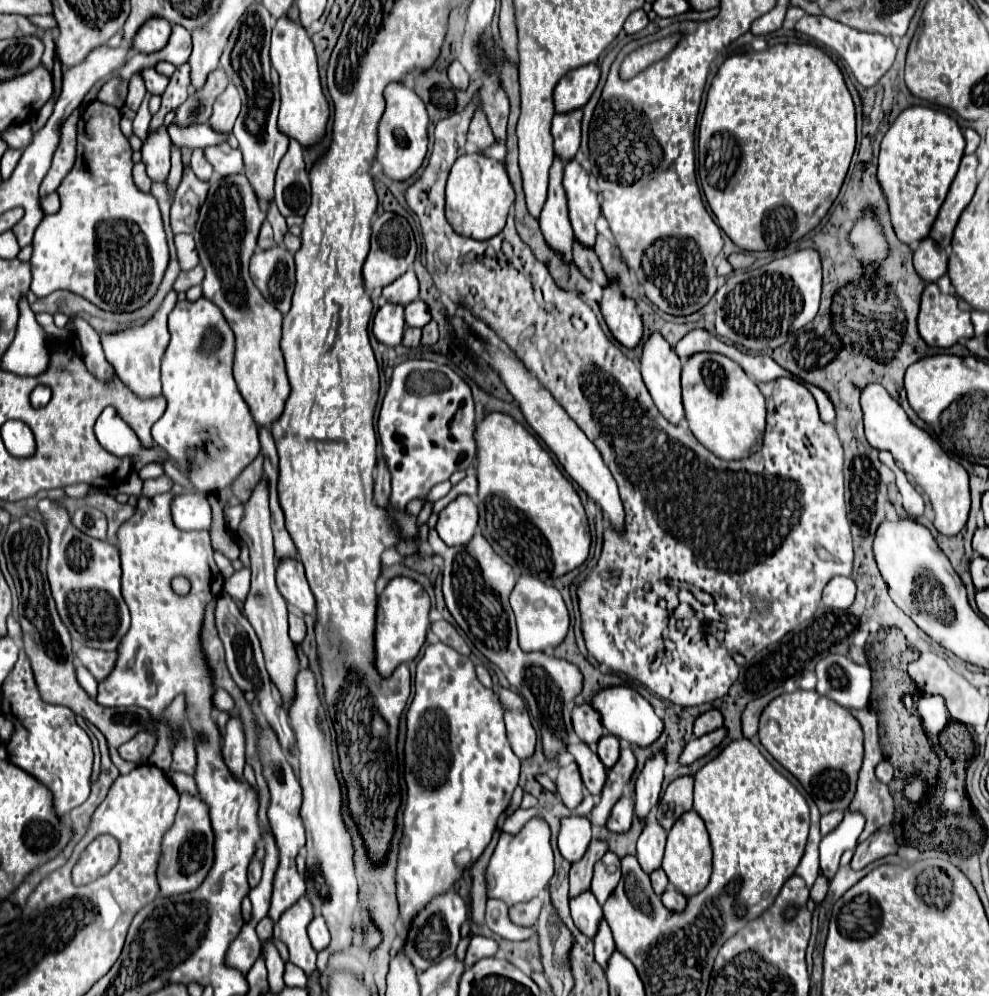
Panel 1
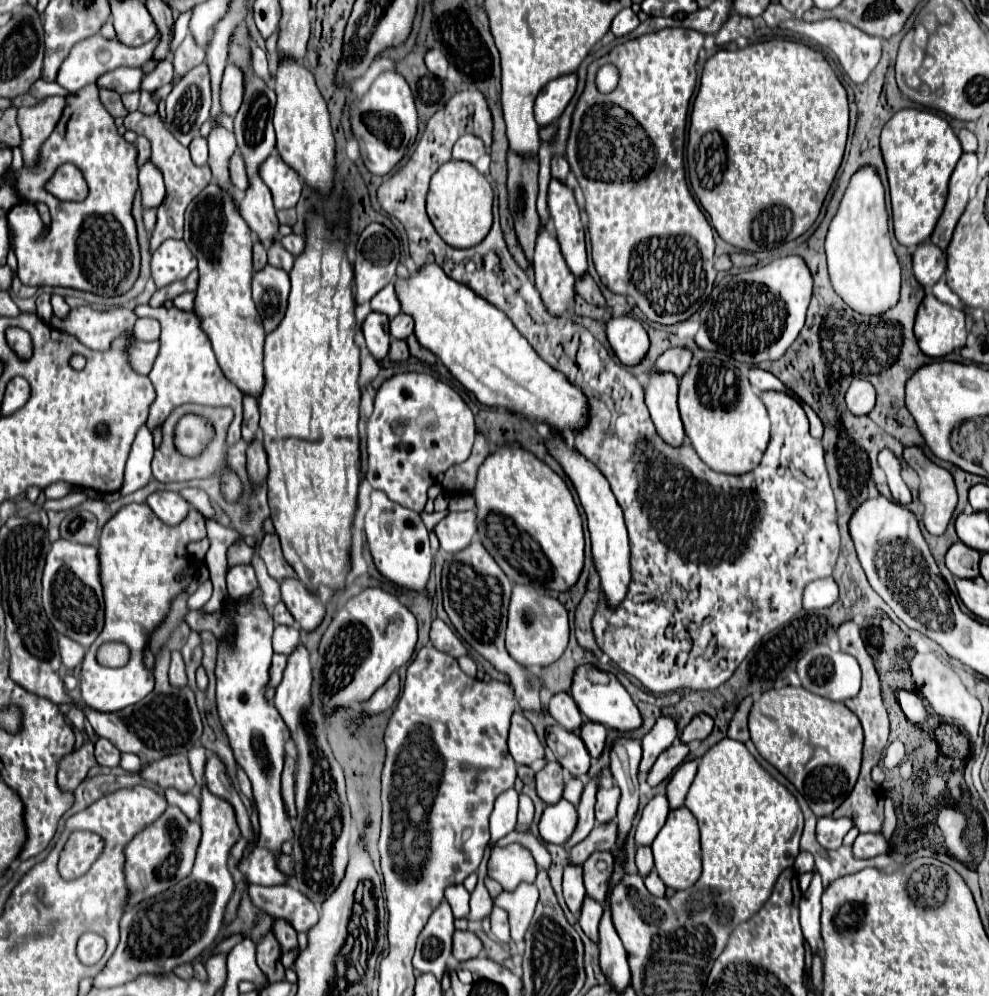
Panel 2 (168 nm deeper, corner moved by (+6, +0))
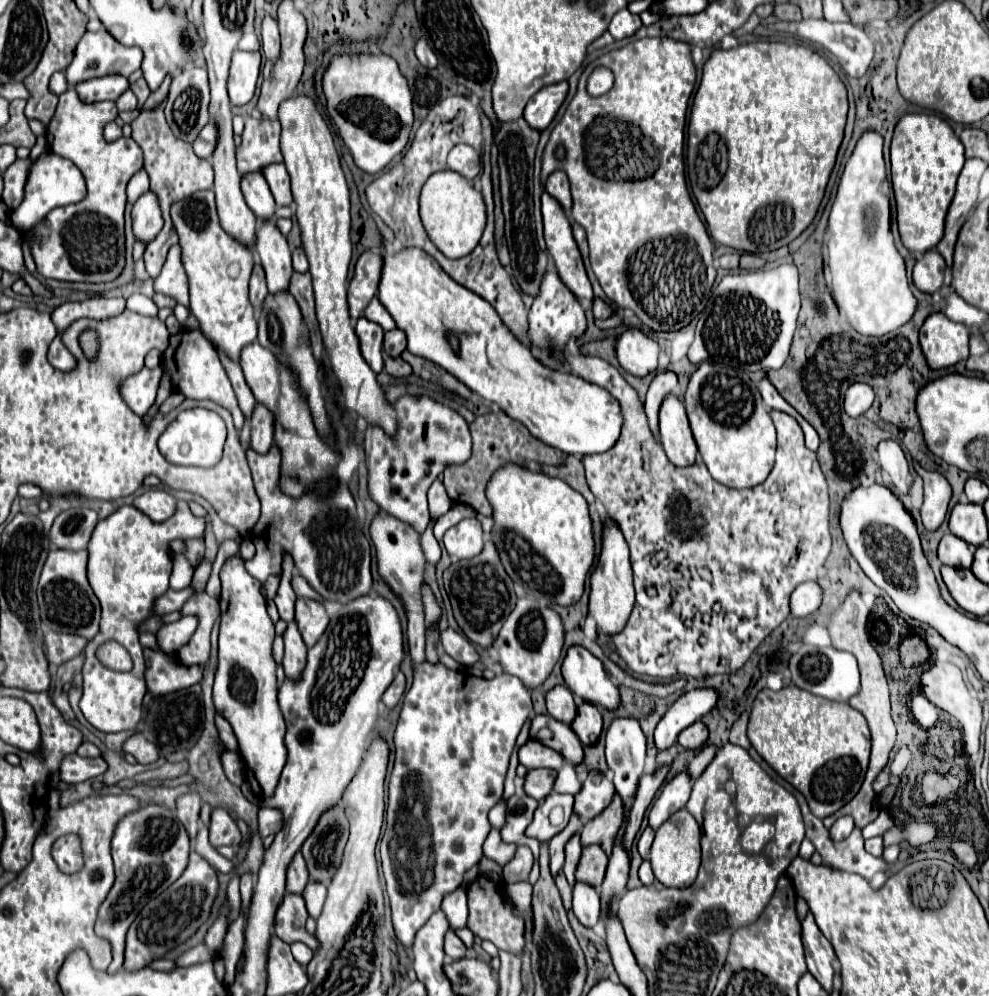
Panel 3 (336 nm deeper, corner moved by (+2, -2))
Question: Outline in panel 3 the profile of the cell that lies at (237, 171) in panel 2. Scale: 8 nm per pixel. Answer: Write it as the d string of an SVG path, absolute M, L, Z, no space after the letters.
M247 172L241 178L241 190L247 206L259 216L259 220L269 220L275 216L275 200L261 172Z

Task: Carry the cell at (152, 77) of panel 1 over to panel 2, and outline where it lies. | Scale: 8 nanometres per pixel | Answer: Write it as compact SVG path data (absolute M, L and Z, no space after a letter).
M117 68L117 70L103 74L97 80L97 86L115 90L117 94L125 94L125 92L139 90L141 78L143 78L143 72L139 68Z

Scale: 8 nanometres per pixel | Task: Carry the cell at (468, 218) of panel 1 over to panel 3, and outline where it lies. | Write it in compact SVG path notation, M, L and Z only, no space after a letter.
M453 170L435 172L421 190L421 220L433 244L447 258L463 258L469 252L473 252L473 248L479 244L487 224L483 194L475 190L473 184L465 180L459 172Z

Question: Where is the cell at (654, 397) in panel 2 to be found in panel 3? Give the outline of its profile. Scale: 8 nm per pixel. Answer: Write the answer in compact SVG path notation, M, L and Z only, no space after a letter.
M675 394L665 396L659 410L661 444L667 458L677 466L689 466L697 458L697 446L685 416L683 400Z

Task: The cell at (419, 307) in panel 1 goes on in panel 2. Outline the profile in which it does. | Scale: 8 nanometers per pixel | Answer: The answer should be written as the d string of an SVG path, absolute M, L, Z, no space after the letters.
M397 314L389 324L389 334L397 340L405 340L409 334L413 334L413 318L407 314Z

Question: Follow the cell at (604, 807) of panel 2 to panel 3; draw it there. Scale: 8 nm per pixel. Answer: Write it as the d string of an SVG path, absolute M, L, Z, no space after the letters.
M589 772L587 780L581 786L581 792L575 796L575 812L583 822L599 816L615 796L615 786L601 772Z

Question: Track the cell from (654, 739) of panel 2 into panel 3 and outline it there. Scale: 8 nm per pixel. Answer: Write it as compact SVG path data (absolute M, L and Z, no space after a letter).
M691 690L685 692L659 720L655 728L655 746L657 750L667 750L677 742L679 732L697 722L703 714L707 714L717 702L715 690Z

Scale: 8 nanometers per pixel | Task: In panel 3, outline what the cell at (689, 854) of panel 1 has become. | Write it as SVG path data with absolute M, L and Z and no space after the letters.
M687 808L677 810L655 834L649 862L653 866L655 878L667 888L689 888L699 872L701 864L701 848L699 848L701 828L697 820L687 812Z

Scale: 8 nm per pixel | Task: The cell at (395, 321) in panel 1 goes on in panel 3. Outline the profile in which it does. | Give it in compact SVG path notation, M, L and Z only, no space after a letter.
M361 316L355 326L355 332L361 342L361 354L365 362L375 374L379 374L383 370L383 328Z

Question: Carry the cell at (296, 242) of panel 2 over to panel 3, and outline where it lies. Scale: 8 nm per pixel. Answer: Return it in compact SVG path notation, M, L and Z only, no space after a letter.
M299 246L293 250L293 268L297 272L307 272L309 270L309 262L307 262L307 256L305 256L305 250Z

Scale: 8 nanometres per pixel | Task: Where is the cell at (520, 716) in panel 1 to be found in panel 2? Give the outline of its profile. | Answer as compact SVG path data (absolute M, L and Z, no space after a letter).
M513 714L509 730L509 752L517 764L531 766L537 760L545 758L545 748L539 742L531 722L523 714Z

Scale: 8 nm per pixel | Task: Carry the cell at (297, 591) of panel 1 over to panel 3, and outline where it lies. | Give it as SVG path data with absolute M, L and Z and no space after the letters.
M297 598L297 602L295 602L295 622L299 626L299 632L305 640L305 644L313 646L321 638L321 634L325 632L327 624L329 624L329 616L327 616L323 602Z

